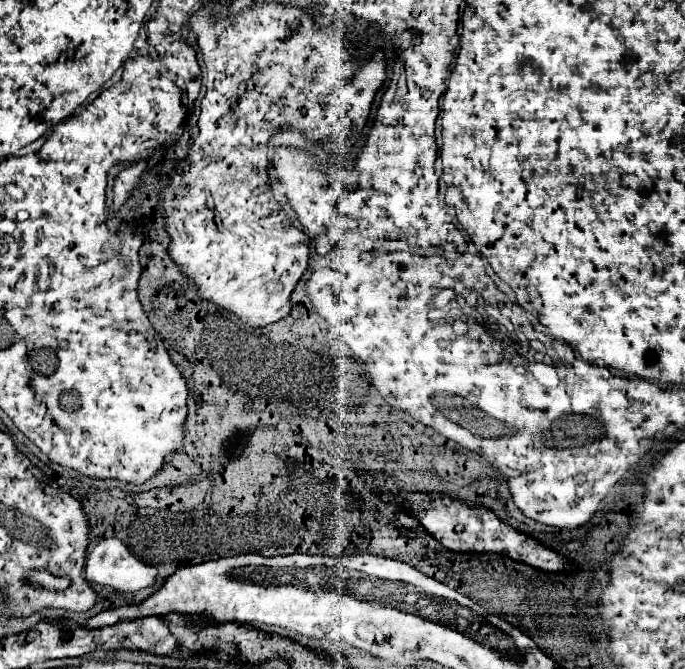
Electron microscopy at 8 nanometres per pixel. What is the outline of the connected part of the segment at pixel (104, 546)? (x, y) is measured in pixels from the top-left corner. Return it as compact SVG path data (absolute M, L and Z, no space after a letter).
M116 537L102 539L92 549L86 563L86 579L96 587L100 585L114 591L134 592L152 586L156 579L156 567L132 557Z

